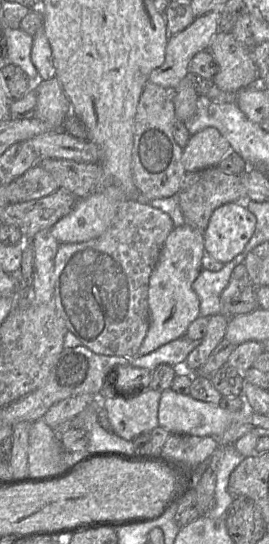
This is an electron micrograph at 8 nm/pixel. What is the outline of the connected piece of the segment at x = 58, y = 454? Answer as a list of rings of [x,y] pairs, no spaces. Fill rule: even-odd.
[[[41,418],[32,422],[29,434],[29,477],[43,478],[60,475],[71,469],[85,453],[66,451],[55,431]]]

